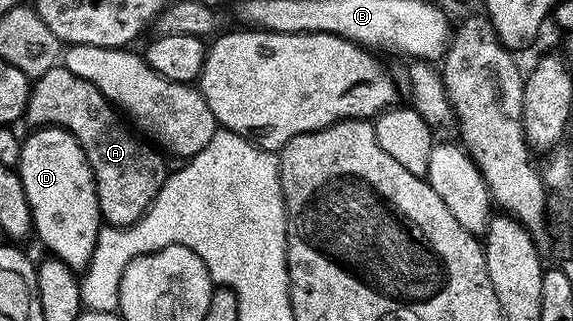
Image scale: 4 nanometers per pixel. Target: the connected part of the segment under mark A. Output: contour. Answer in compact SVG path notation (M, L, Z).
M64 65L48 68L44 76L33 79L24 118L31 122L31 127L58 126L76 136L94 173L100 212L107 226L136 224L136 220L144 217L152 200L156 200L160 188L166 182L167 159L127 125L123 115L94 84L80 80L80 76L68 72Z

